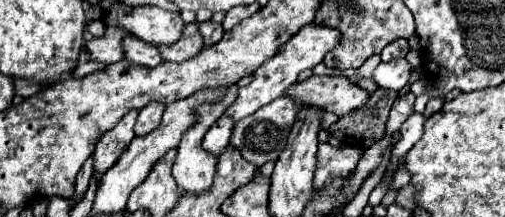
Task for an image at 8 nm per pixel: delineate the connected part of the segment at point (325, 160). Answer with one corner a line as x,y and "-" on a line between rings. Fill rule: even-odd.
320,143
318,147
318,165
314,175
314,187
322,189
328,181
346,177
356,169
360,161
360,147
332,147
330,143

